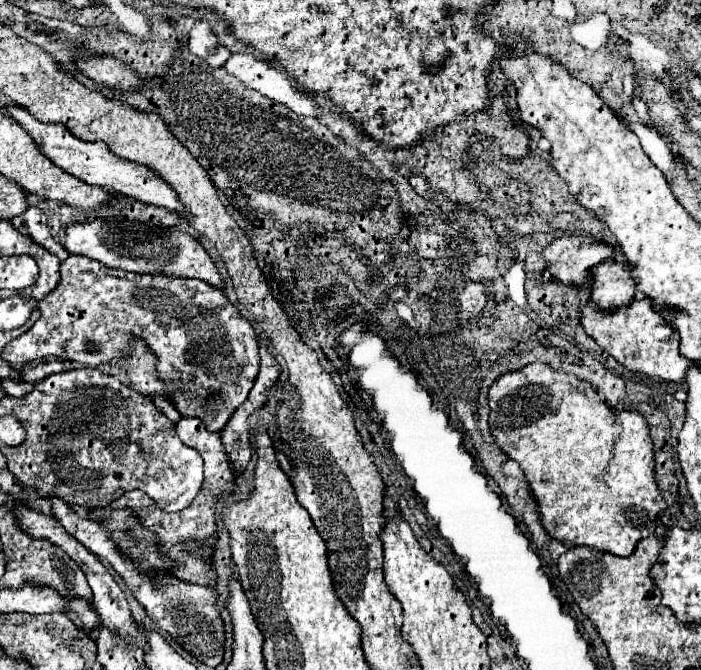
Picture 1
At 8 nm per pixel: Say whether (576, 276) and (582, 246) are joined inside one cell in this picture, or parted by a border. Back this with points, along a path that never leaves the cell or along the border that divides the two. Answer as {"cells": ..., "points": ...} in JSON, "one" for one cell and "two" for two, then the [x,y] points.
{"cells":"one","points":[[578,267]]}

